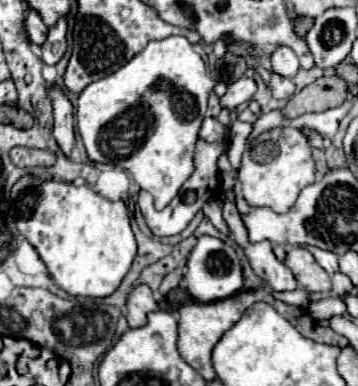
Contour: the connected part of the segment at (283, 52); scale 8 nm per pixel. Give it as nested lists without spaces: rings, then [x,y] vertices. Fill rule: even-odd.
[[[276,47],[276,51],[270,55],[272,69],[282,77],[294,77],[300,69],[298,57],[290,47]]]

